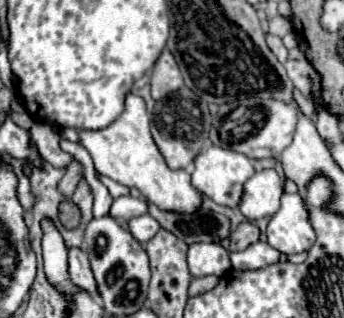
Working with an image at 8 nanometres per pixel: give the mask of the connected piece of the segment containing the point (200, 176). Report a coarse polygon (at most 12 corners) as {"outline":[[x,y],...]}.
{"outline":[[208,147],[192,185],[214,203],[238,207],[252,159]]}

